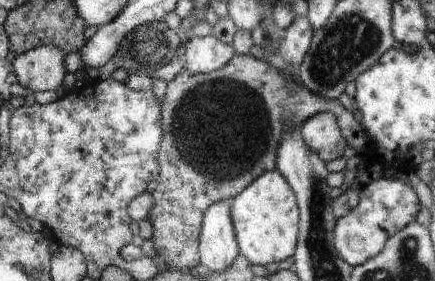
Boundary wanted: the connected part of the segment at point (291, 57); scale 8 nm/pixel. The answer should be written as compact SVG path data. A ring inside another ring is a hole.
M298 17L288 29L284 30L278 52L284 56L286 62L298 67L309 52L312 36L313 30L308 18Z

